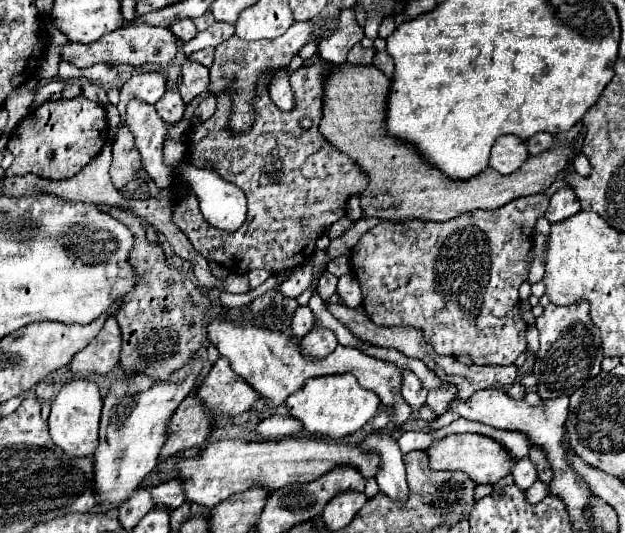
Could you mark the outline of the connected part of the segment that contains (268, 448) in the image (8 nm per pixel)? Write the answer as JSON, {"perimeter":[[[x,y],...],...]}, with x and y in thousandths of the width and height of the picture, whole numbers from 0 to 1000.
{"perimeter":[[[456,822],[456,826],[354,826],[328,837],[322,859],[299,859],[286,871],[286,897],[296,904],[296,931],[306,942],[344,949],[373,927],[392,923],[402,912],[443,919],[469,904],[498,904],[517,886],[536,874],[562,871],[578,882],[584,897],[600,893],[603,856],[590,859],[574,837],[539,833],[494,822]]]}

